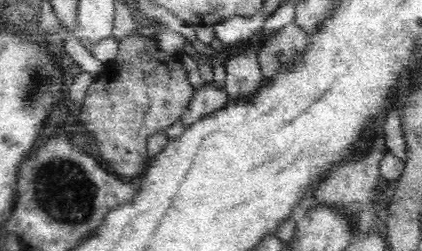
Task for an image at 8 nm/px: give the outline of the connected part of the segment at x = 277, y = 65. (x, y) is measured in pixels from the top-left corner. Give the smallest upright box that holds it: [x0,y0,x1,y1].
[256,21,310,85]

